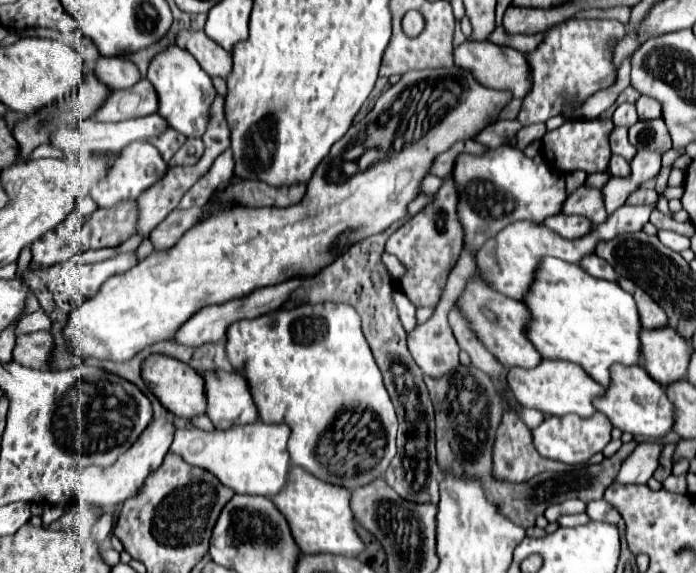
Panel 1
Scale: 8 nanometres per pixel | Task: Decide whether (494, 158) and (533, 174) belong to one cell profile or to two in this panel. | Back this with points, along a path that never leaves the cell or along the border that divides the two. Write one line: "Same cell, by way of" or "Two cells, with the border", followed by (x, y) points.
Same cell, by way of (497, 162)

